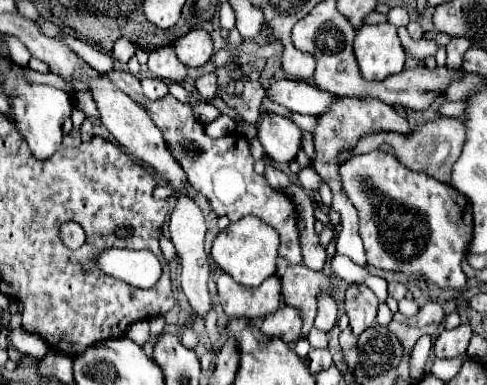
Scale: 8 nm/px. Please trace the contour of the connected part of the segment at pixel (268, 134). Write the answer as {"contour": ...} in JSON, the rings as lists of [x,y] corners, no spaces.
{"contour":[[[262,114],[258,140],[274,162],[292,162],[300,150],[302,130],[284,116]]]}

